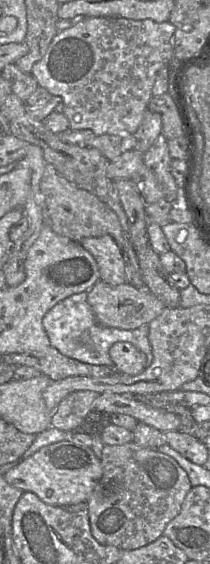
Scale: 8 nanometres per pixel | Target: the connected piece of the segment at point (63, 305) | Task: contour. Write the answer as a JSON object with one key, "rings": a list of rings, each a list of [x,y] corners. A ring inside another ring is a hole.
{"rings":[[[87,292],[72,295],[55,305],[44,317],[43,327],[51,347],[62,355],[76,361],[113,367],[110,348],[117,342],[129,342],[146,356],[146,367],[153,362],[152,348],[149,342],[149,325],[142,325],[135,330],[122,330],[100,325],[87,302]]]}

